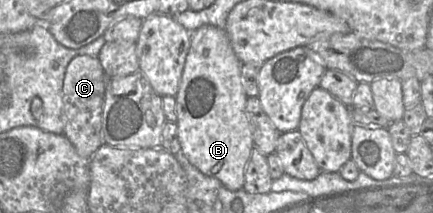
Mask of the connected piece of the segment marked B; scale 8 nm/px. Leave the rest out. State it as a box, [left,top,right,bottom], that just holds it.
[175,25,254,190]

